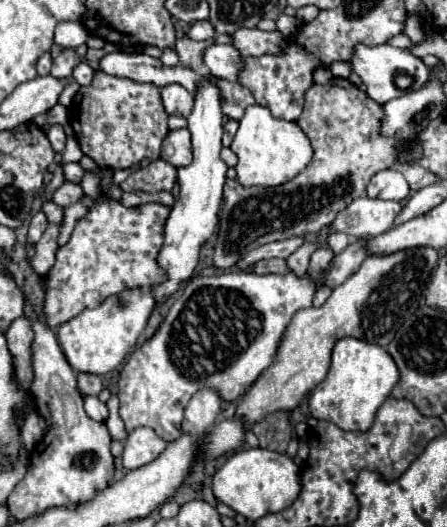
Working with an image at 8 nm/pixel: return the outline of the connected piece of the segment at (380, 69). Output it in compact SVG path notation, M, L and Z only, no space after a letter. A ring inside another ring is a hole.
M387 43L385 45L377 45L377 47L357 45L357 51L351 57L351 63L353 63L353 73L357 73L361 77L361 81L367 85L367 95L379 105L385 105L387 101L391 101L395 97L401 97L405 91L417 91L429 81L429 69L423 65L423 61L419 57L411 55L405 49L391 47ZM399 75L411 75L413 83L407 89L401 89L397 85L397 77Z

